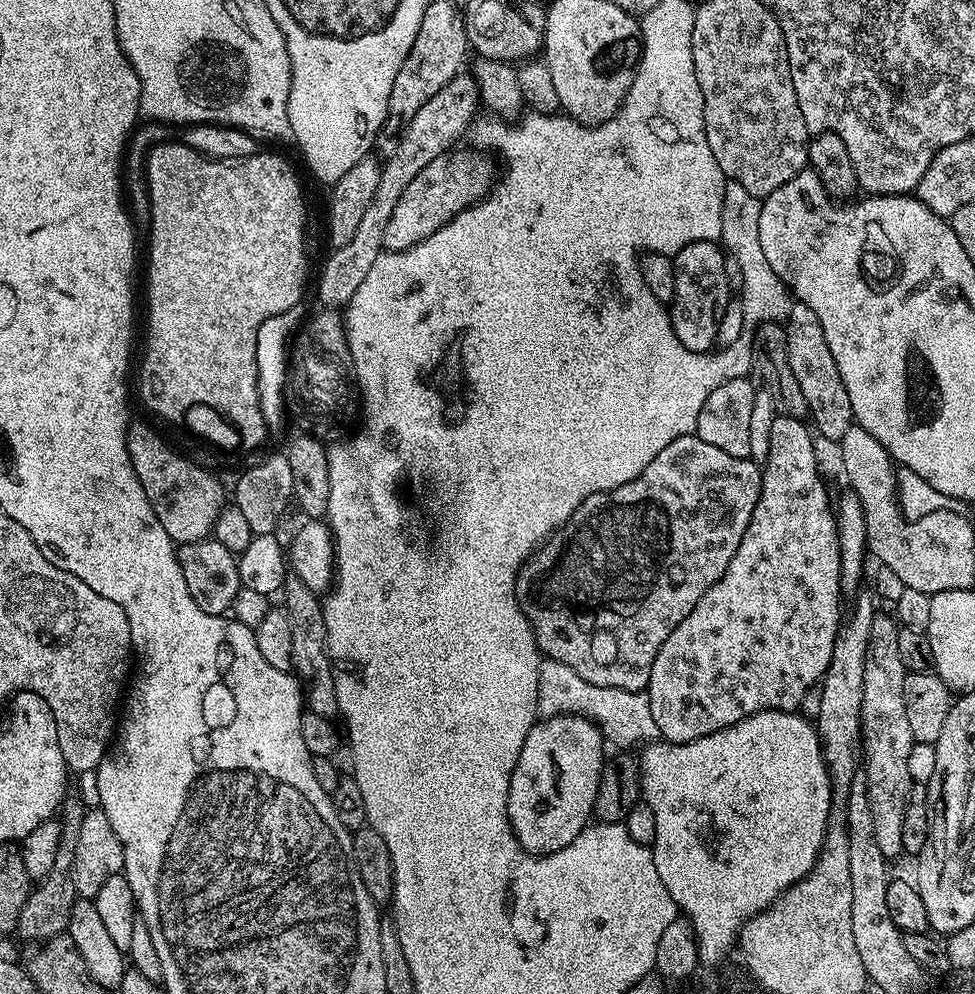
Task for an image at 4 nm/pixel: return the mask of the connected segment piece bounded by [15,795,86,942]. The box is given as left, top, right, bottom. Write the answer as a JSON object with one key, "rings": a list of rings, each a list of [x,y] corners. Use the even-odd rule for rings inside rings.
{"rings":[[[69,795],[62,805],[64,816],[59,817],[60,845],[58,854],[54,858],[54,866],[50,866],[50,874],[46,874],[46,878],[35,881],[16,923],[15,931],[18,936],[20,932],[20,936],[24,940],[47,942],[58,935],[67,933],[72,907],[75,906],[78,899],[74,890],[72,867],[74,866],[74,846],[78,842],[78,830],[82,830],[82,818],[85,811],[86,805],[76,796]]]}

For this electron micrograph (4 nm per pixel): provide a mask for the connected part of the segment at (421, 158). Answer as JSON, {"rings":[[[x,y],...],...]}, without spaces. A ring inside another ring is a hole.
{"rings":[[[468,72],[455,75],[446,86],[438,90],[414,118],[405,126],[400,136],[398,146],[394,154],[383,161],[381,178],[378,182],[378,190],[371,199],[370,206],[363,213],[359,225],[355,229],[354,238],[341,248],[329,251],[328,261],[320,272],[320,300],[321,305],[336,310],[341,306],[347,306],[354,298],[354,290],[366,278],[370,266],[374,266],[374,258],[378,258],[380,252],[385,251],[382,242],[382,233],[386,230],[386,222],[390,222],[390,214],[394,214],[394,206],[398,206],[398,198],[402,198],[406,186],[415,178],[434,158],[449,151],[452,144],[460,135],[467,133],[477,119],[476,107],[481,107],[479,90],[476,82]]]}

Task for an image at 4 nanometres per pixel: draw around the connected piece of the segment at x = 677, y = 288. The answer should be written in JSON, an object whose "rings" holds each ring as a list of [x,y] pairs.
{"rings":[[[703,240],[690,242],[671,257],[674,296],[670,303],[670,315],[674,334],[678,334],[678,342],[682,342],[686,350],[708,354],[717,347],[718,322],[722,322],[722,310],[726,310],[730,299],[730,283],[723,262],[725,253],[717,241]]]}

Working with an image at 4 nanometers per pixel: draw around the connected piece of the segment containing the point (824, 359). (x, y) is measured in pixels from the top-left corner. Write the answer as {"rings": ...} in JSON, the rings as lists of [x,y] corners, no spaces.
{"rings":[[[796,302],[788,311],[786,327],[790,370],[794,370],[798,386],[802,386],[811,427],[819,435],[821,432],[826,439],[838,442],[842,434],[850,430],[854,417],[850,406],[850,394],[846,394],[846,382],[842,382],[842,374],[838,374],[838,365],[834,363],[834,354],[830,354],[830,346],[826,346],[826,334],[822,334],[822,322],[818,322],[818,314],[814,314],[810,306]]]}

